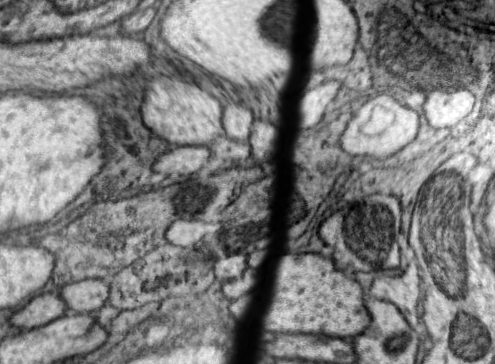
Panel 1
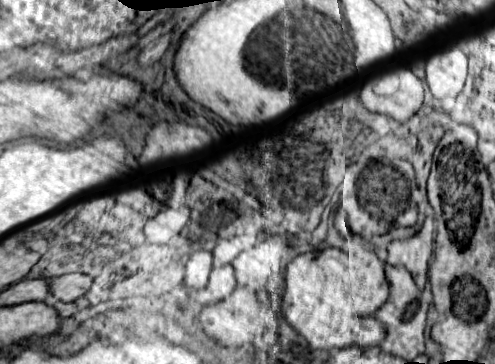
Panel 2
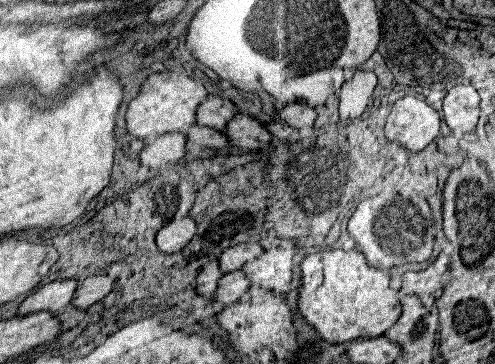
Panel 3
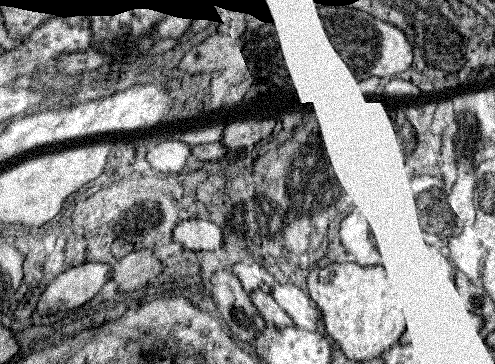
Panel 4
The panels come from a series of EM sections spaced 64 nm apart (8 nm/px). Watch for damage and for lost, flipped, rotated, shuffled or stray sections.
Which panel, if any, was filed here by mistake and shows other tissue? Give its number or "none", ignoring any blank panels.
none

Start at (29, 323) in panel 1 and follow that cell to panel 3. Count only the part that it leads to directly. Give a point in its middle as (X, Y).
(54, 297)

